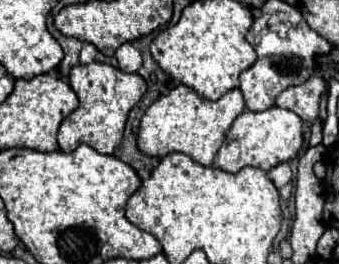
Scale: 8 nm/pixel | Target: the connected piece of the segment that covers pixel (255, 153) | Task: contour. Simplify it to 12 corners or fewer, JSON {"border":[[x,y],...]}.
{"border":[[279,106],[245,110],[213,166],[271,170],[295,158],[301,118]]}

